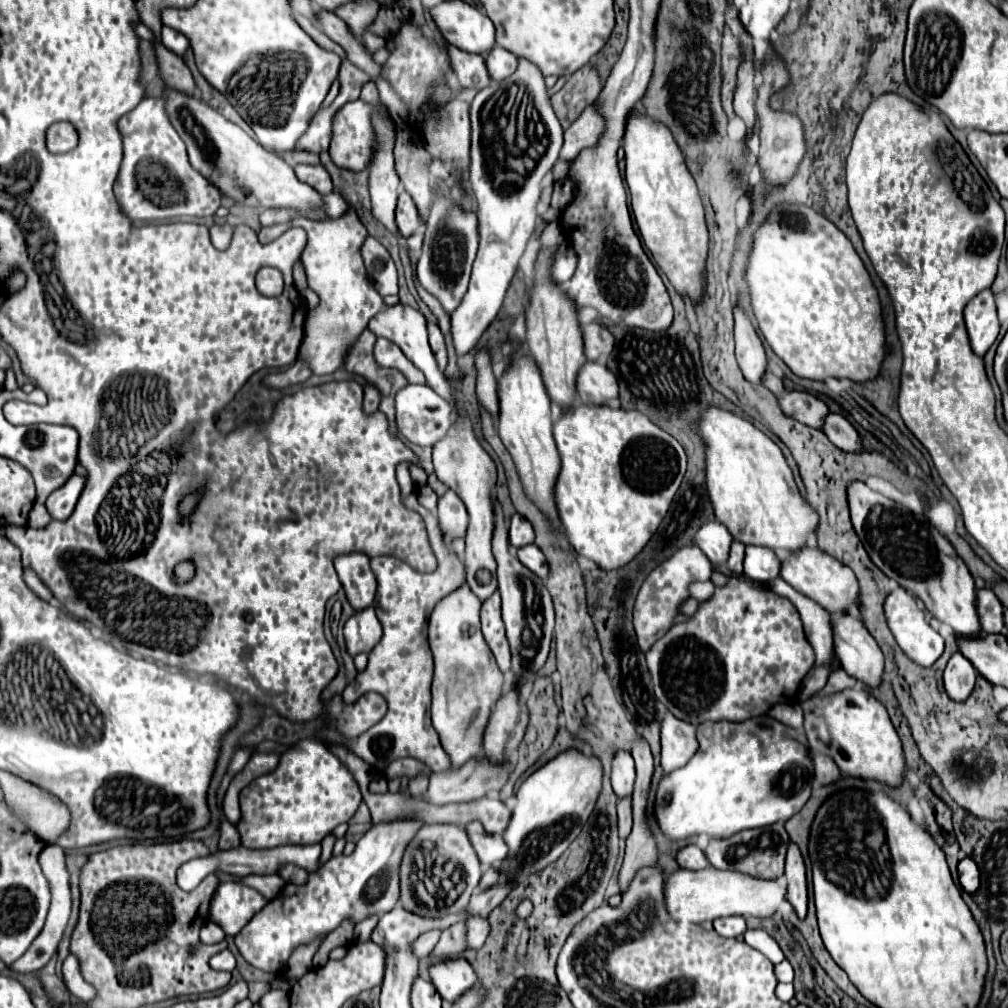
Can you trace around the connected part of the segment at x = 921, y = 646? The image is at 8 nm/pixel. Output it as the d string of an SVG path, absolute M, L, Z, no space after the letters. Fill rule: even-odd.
M898 586L894 592L888 594L888 598L884 602L884 612L886 612L888 626L898 642L898 646L904 650L904 654L908 658L912 658L920 666L932 666L942 656L944 638L926 622L924 612L916 606L916 598L912 594L908 594L904 588Z

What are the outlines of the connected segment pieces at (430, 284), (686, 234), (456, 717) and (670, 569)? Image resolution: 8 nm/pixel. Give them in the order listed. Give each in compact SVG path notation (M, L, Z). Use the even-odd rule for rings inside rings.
M434 194L432 212L426 220L426 236L422 254L418 260L418 280L420 284L440 300L444 310L452 312L458 308L462 296L468 288L470 268L478 250L478 218L472 210L462 210L450 200L438 200Z
M646 114L630 116L624 132L624 152L626 152L626 184L630 190L630 204L638 224L638 232L650 250L652 258L656 260L658 268L668 276L674 290L688 298L692 304L698 304L704 296L704 282L706 282L706 256L708 256L708 228L704 220L702 200L696 188L692 174L686 168L684 156L674 142L670 130L664 124L650 124Z
M462 584L438 602L428 622L428 642L434 656L432 724L454 768L482 752L482 736L488 718L504 688L504 676L480 632L480 606L470 586Z
M694 544L684 546L682 550L678 550L678 554L672 554L666 562L662 562L662 566L650 572L650 578L646 578L646 582L642 584L634 604L634 632L638 638L638 646L644 654L674 624L680 606L690 598L688 586L696 580L706 582L710 580L710 576L712 576L712 564L708 562L706 554L702 554L702 550L698 550L698 546Z

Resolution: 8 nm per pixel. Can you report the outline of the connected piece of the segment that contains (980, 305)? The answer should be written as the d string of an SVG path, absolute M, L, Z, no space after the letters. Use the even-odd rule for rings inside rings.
M982 290L966 304L964 320L966 320L972 350L978 356L984 356L1000 332L992 290Z

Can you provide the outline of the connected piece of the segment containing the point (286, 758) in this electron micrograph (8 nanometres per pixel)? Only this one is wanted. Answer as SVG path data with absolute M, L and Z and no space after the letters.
M300 740L294 748L281 754L274 772L256 778L240 792L242 818L236 824L240 844L248 848L318 844L338 824L348 822L360 802L360 788L344 764L322 742Z

